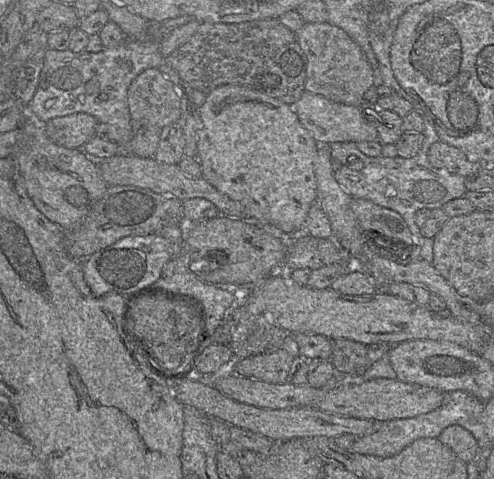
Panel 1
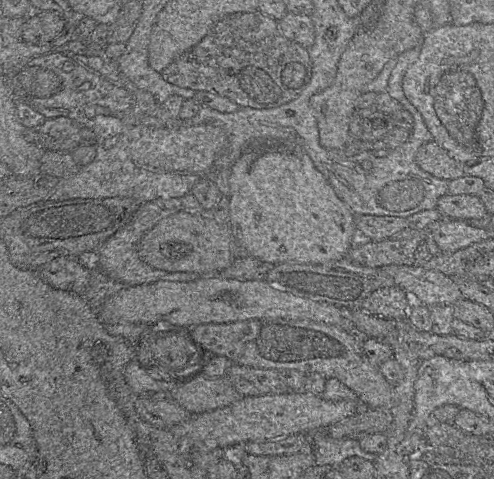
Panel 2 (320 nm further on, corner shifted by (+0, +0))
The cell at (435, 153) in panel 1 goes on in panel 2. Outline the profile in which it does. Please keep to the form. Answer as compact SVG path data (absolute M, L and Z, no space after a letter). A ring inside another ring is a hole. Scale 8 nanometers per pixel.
M434 140L423 144L418 149L416 163L423 171L447 181L465 175L461 164Z

